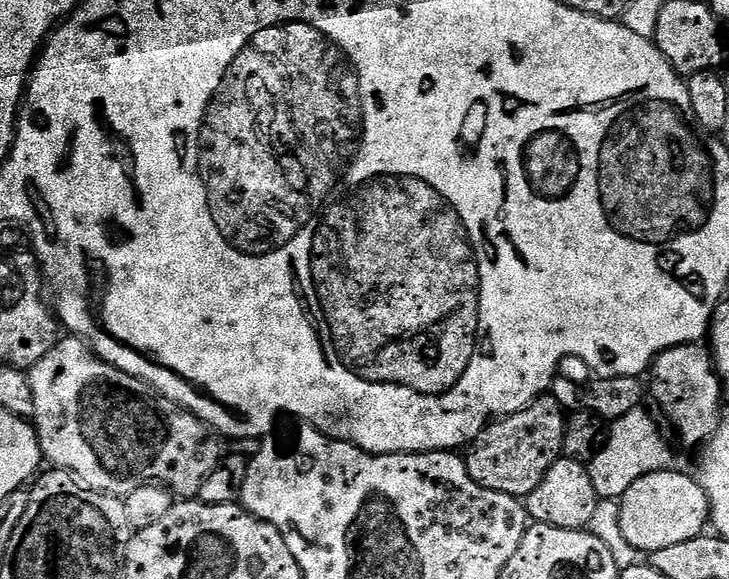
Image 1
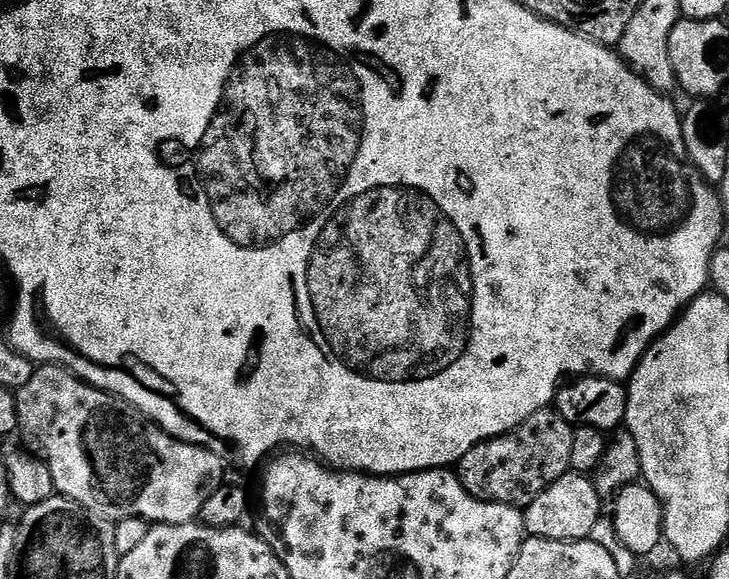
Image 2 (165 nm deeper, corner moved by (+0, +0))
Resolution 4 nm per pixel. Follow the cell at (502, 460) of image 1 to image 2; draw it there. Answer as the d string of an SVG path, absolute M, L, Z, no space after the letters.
M549 406L530 414L512 431L484 440L460 459L458 475L462 486L474 498L494 502L527 506L558 478L570 471L570 454L574 447L574 426L555 407Z

